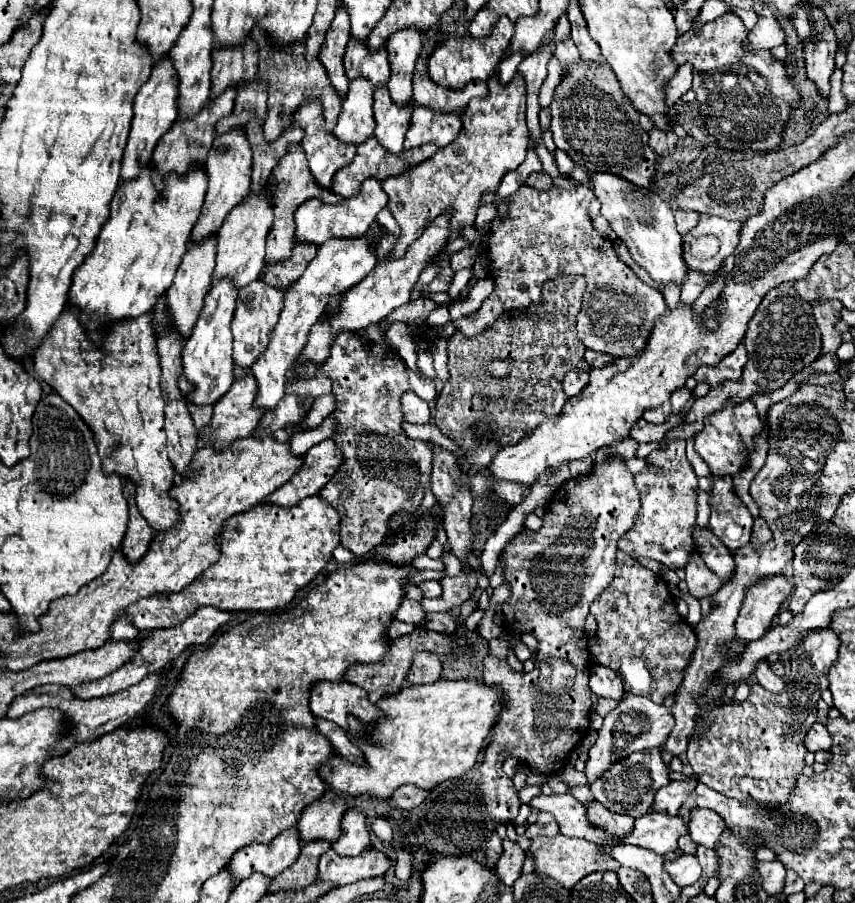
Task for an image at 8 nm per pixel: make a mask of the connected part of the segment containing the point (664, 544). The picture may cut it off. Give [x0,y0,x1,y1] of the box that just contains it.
[618,444,696,570]

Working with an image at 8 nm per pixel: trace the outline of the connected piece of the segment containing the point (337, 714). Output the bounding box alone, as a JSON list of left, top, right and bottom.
[310,682,382,730]

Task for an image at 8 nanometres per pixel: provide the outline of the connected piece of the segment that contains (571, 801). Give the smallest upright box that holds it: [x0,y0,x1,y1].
[528,792,612,844]

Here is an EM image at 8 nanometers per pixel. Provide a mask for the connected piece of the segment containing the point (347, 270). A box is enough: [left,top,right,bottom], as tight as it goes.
[252,238,376,412]

